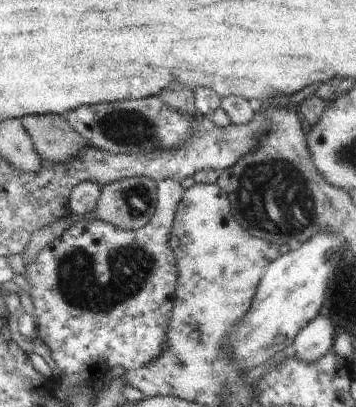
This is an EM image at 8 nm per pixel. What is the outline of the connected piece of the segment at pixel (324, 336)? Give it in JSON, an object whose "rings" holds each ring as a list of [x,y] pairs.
{"rings":[[[317,315],[297,333],[289,351],[307,362],[320,359],[333,348],[338,333],[335,328],[329,318]]]}

